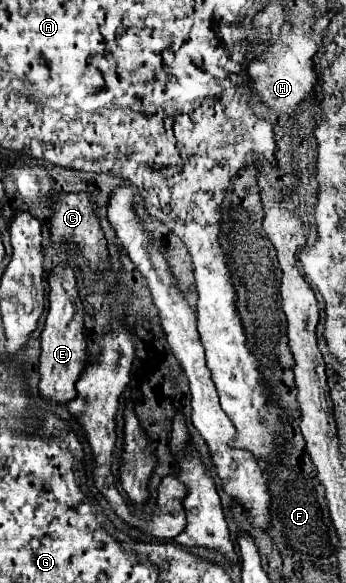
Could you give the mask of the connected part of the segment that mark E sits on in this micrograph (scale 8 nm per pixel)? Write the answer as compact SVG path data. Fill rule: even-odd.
M58 266L48 276L50 286L50 308L46 316L46 326L42 330L42 354L40 354L40 396L54 400L56 404L66 404L74 400L76 382L80 378L84 360L86 360L86 338L84 338L84 306L78 296L78 284L74 270L68 266Z

